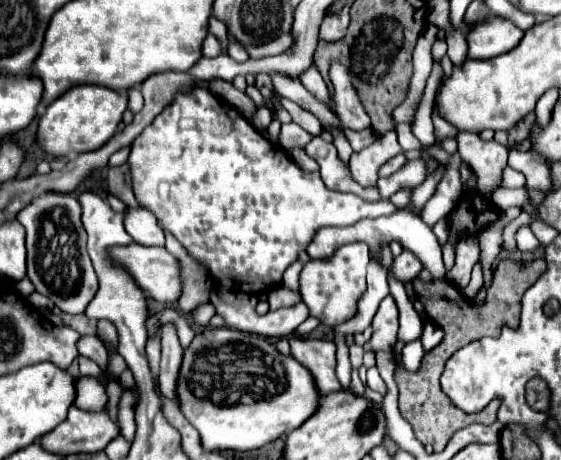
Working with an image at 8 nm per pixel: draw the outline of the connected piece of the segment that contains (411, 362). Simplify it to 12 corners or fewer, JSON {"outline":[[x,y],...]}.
{"outline":[[419,341],[403,347],[403,365],[417,371],[425,349]]}

